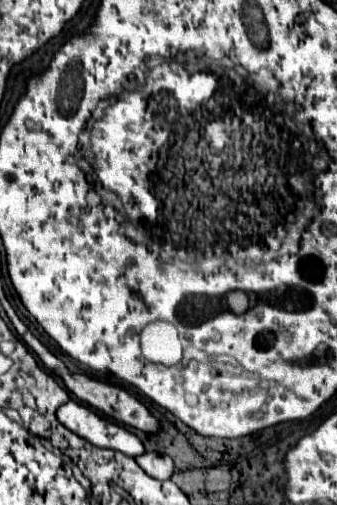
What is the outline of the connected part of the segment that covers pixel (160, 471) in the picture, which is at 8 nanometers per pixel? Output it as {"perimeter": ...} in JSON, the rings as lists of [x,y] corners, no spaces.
{"perimeter":[[[144,452],[140,456],[136,456],[136,462],[140,464],[140,468],[156,478],[156,480],[168,480],[174,472],[174,464],[172,458],[166,454],[158,454],[158,452]]]}

